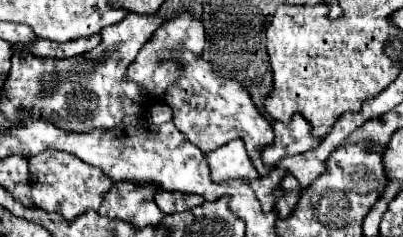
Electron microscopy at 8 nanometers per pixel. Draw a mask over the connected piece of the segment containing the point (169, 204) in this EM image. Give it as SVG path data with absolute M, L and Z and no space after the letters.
M157 191L157 193L155 193L155 201L157 201L157 207L159 207L163 213L187 211L187 209L191 209L194 205L199 205L194 195L171 191Z

